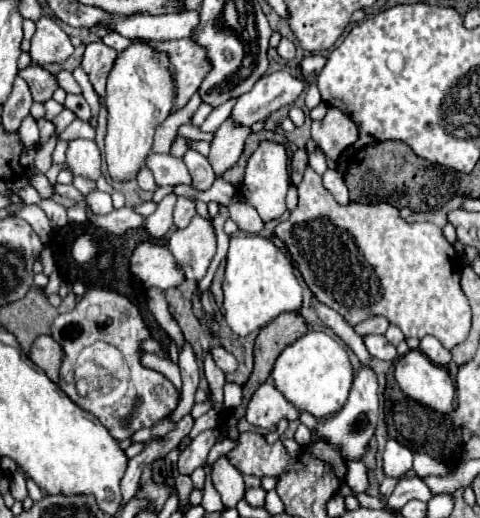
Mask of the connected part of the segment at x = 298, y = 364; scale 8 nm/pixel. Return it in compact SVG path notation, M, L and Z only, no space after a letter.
M310 332L282 350L270 376L274 386L298 410L316 418L324 418L332 412L338 412L346 404L348 390L354 380L354 370L346 350L334 338L330 338L326 332Z

